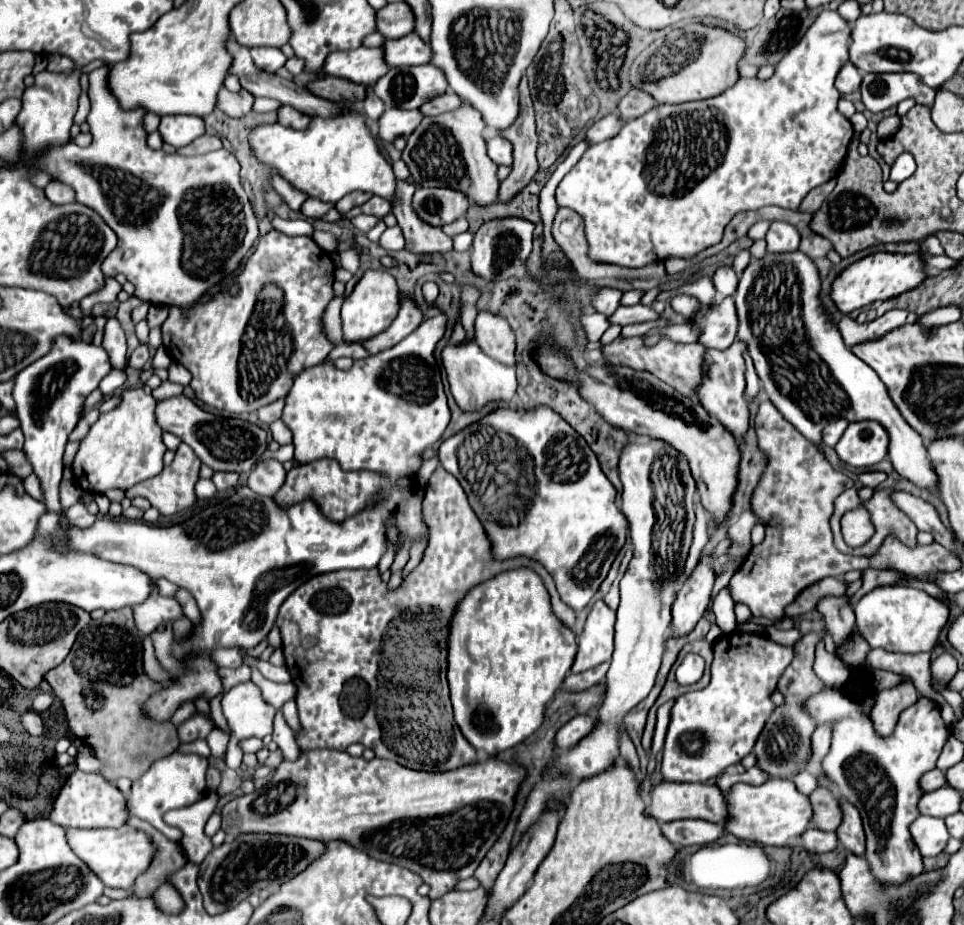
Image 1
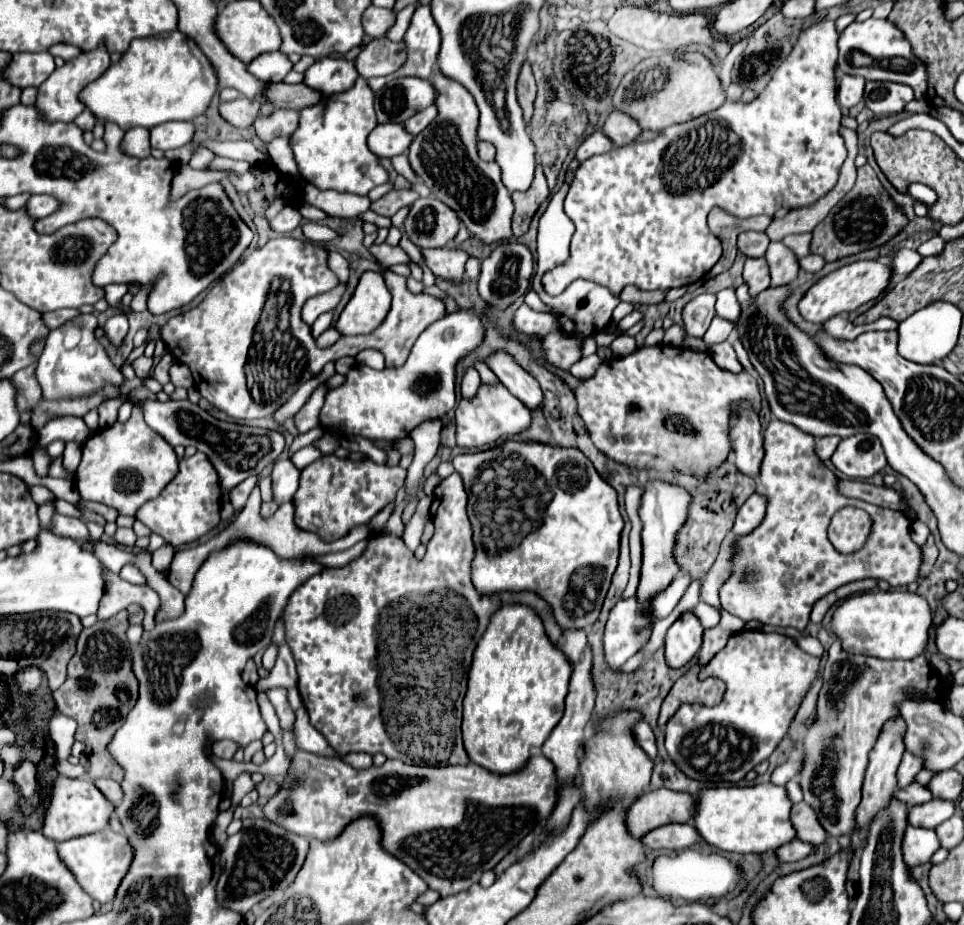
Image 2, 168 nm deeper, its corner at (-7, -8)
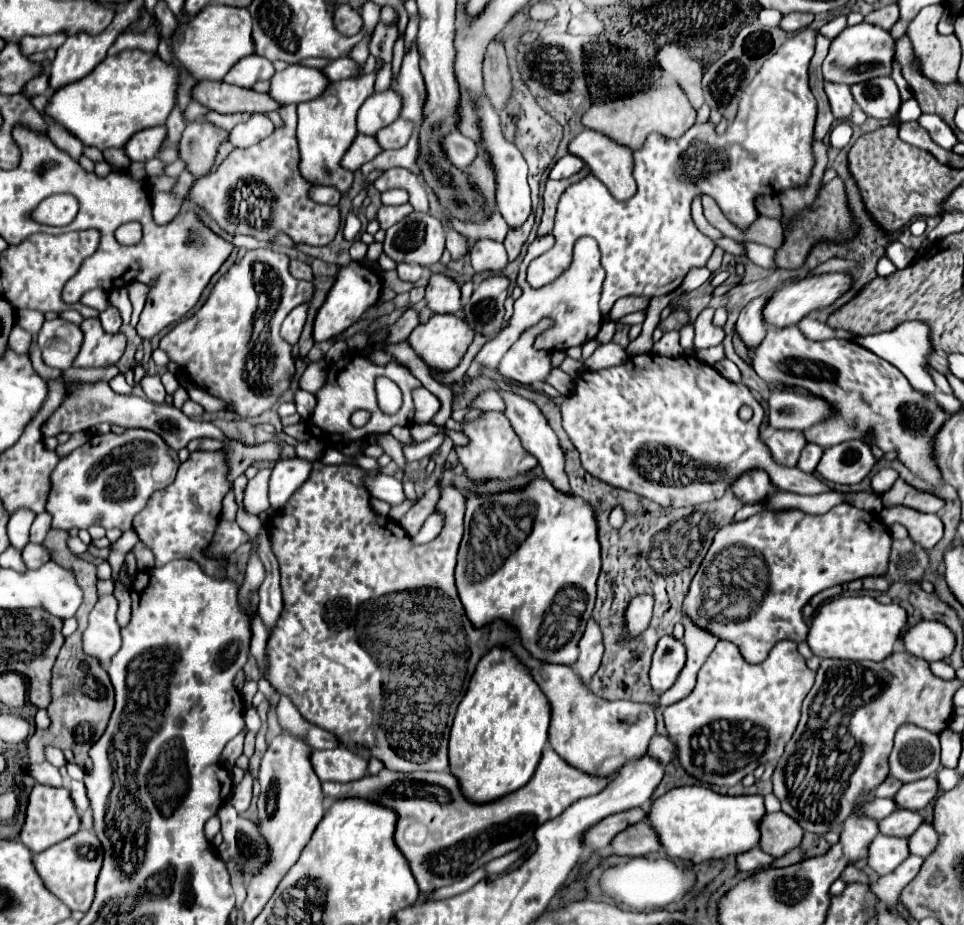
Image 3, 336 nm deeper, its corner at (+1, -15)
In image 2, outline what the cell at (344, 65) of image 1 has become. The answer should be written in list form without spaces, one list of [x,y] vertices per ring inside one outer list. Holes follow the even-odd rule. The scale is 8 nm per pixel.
[[[324,57],[304,71],[302,83],[328,97],[328,95],[350,89],[350,85],[354,85],[356,79],[358,79],[358,73],[352,61]]]

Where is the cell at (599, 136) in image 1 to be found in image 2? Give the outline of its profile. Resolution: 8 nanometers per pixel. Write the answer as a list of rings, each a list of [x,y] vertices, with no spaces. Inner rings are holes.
[[[596,131],[596,133],[592,133],[590,137],[586,137],[584,139],[584,143],[576,149],[576,155],[574,155],[574,159],[576,161],[586,161],[586,159],[590,159],[592,155],[600,155],[600,153],[608,153],[608,151],[612,151],[614,149],[614,145],[612,145],[612,141],[608,141],[600,131]]]

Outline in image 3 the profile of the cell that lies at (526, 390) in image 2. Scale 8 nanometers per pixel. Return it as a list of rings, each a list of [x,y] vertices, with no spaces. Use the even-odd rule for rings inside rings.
[[[498,390],[498,394],[502,396],[502,400],[506,402],[506,418],[510,420],[512,428],[516,430],[516,434],[520,436],[522,440],[522,446],[532,454],[536,456],[536,460],[540,462],[540,466],[544,468],[544,476],[556,486],[560,488],[562,492],[572,492],[570,486],[568,486],[568,478],[564,474],[564,452],[562,448],[558,446],[558,438],[554,434],[554,430],[548,426],[548,422],[544,420],[544,414],[540,412],[540,408],[536,408],[536,404],[532,404],[532,400],[526,400],[524,396],[518,396],[510,390]]]

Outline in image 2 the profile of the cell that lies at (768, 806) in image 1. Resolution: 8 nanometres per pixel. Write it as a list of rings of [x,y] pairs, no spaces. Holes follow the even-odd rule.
[[[762,783],[754,787],[710,787],[702,789],[694,803],[692,821],[700,837],[730,853],[766,853],[796,837],[790,823],[790,799],[784,787]]]

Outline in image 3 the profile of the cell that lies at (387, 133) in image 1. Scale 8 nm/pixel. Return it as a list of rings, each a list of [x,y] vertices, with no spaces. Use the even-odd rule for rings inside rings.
[[[358,134],[356,140],[352,142],[352,146],[348,148],[342,166],[348,168],[348,170],[352,170],[352,172],[356,172],[356,170],[360,170],[362,164],[374,160],[380,152],[384,152],[384,150],[380,148],[380,144],[376,144],[376,138],[374,136]]]

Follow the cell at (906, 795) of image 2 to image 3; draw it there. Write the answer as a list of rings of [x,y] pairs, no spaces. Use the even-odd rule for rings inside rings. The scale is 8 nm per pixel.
[[[876,798],[876,800],[870,800],[866,806],[864,806],[864,814],[870,816],[870,818],[876,818],[876,820],[882,820],[886,818],[888,814],[892,814],[896,808],[896,802],[892,798]]]

